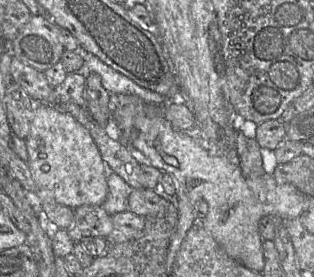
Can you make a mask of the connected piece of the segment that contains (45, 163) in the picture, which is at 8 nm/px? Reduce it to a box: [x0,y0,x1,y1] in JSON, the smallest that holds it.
[25,103,108,209]

